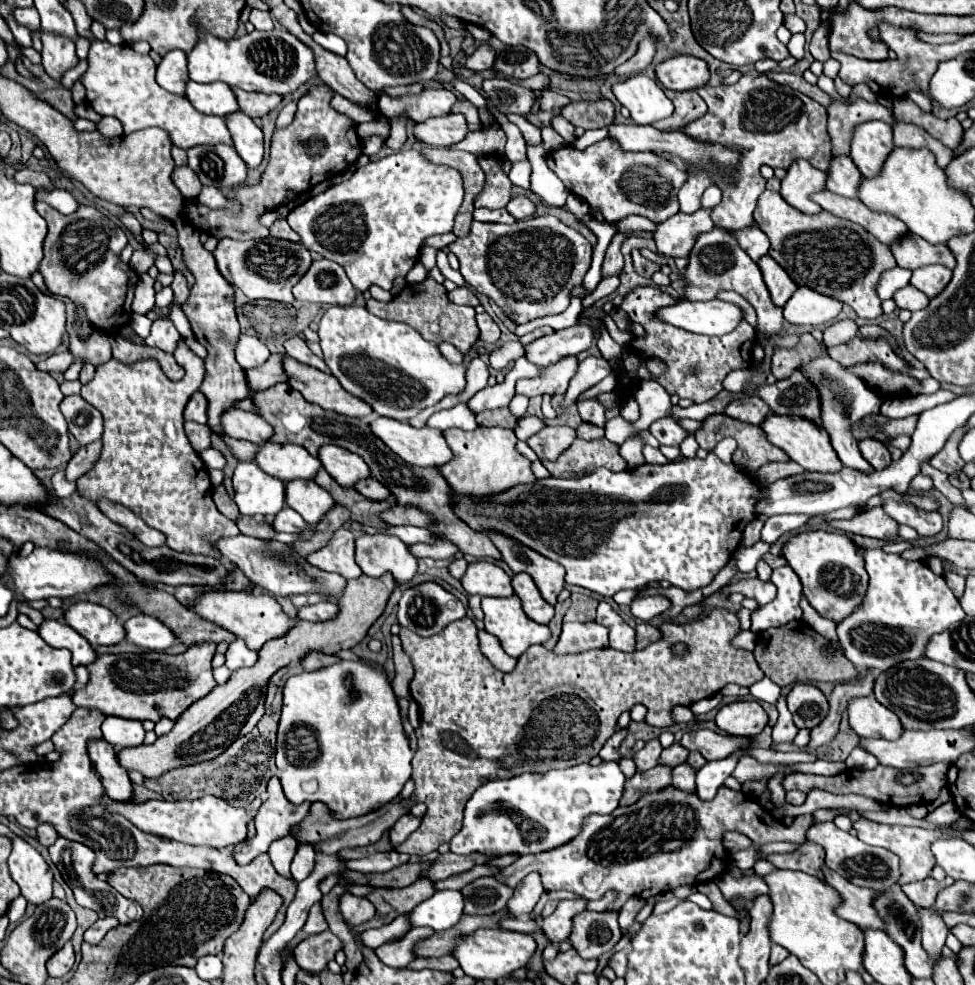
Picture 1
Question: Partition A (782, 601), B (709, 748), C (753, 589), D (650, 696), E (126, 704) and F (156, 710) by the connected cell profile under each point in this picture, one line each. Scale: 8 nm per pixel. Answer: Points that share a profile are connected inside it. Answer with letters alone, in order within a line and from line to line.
A
B
C
D
E F

